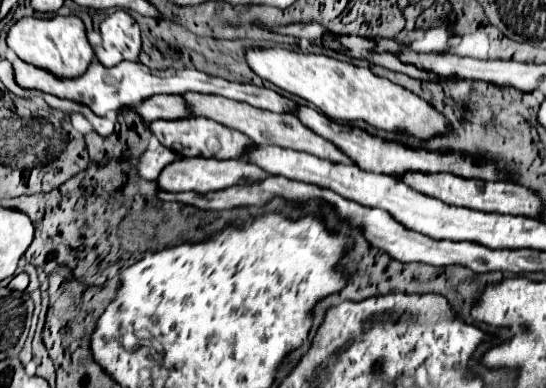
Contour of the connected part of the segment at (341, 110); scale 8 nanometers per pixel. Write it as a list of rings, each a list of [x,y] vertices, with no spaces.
[[[282,47],[248,49],[246,61],[258,77],[316,105],[324,115],[328,115],[334,121],[362,119],[374,125],[376,129],[384,129],[384,131],[404,129],[410,135],[416,135],[420,139],[430,139],[434,135],[448,133],[448,123],[444,115],[440,115],[432,105],[428,105],[408,89],[398,87],[392,81],[374,75],[370,69],[356,67],[336,57],[314,55],[314,53],[306,55],[306,53],[288,51]]]

